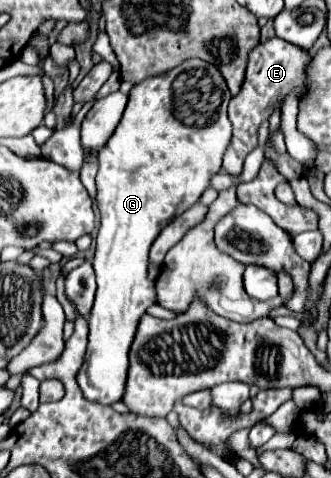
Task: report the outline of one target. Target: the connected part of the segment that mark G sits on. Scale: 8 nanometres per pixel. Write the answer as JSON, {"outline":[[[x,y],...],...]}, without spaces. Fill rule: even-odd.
{"outline":[[[187,59],[167,73],[147,77],[141,83],[133,85],[133,89],[129,91],[127,109],[115,133],[99,151],[97,205],[101,209],[101,227],[93,259],[93,269],[97,275],[97,295],[89,317],[89,345],[85,361],[77,373],[77,383],[87,401],[113,405],[115,401],[121,401],[125,393],[129,347],[135,339],[141,315],[147,311],[147,307],[155,305],[157,297],[155,283],[147,279],[149,247],[163,229],[163,223],[171,221],[177,215],[179,203],[181,213],[189,209],[207,189],[207,181],[211,181],[211,177],[219,173],[221,157],[229,147],[233,135],[231,121],[227,117],[229,99],[231,93],[227,89],[227,83],[215,65],[201,59]]]}

